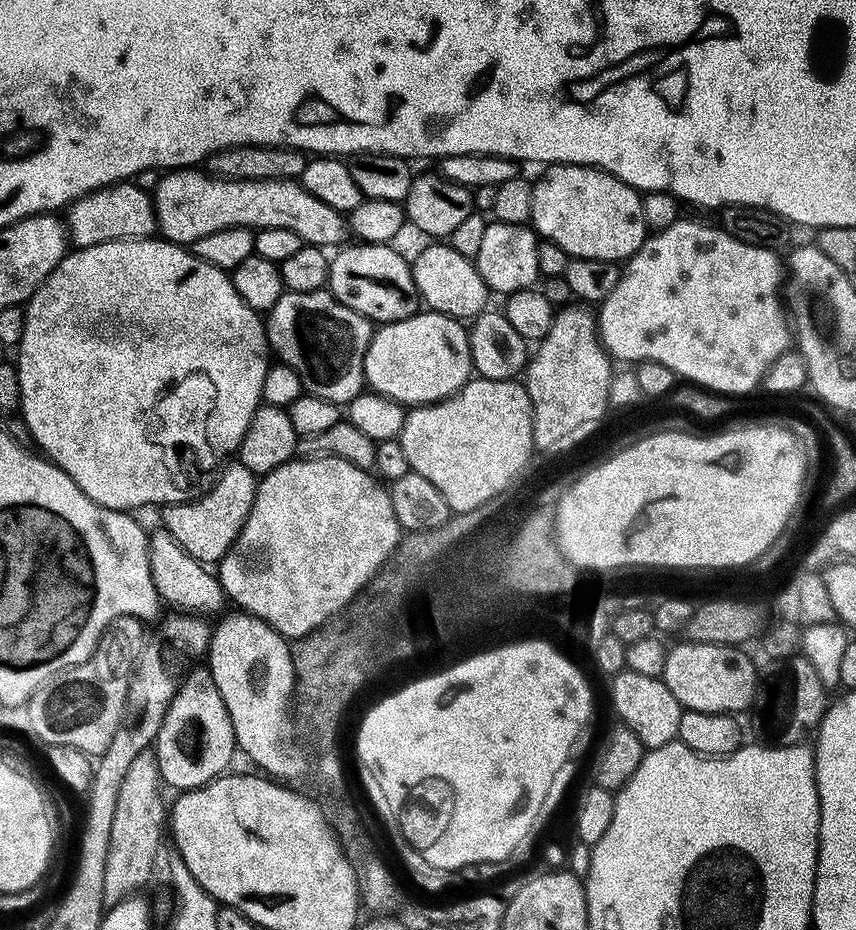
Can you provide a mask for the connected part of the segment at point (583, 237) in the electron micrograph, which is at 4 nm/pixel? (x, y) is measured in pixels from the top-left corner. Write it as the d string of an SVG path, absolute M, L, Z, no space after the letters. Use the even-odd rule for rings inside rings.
M553 164L541 172L544 173L540 181L537 179L532 185L530 224L537 237L544 239L545 236L550 243L557 244L565 252L565 257L624 262L644 245L650 231L643 218L642 196L637 189L601 168L587 168L581 164Z

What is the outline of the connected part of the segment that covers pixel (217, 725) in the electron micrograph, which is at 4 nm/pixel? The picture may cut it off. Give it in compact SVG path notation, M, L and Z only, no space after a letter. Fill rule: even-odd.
M200 666L179 685L153 742L159 777L166 786L176 788L178 792L204 787L229 769L227 766L236 754L235 745L233 723L218 686L214 684L212 672Z

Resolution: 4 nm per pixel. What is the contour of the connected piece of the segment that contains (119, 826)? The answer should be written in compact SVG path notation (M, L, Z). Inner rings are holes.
M138 771L129 772L117 790L117 806L113 825L110 826L109 850L105 860L105 901L109 905L127 900L139 893L148 880L156 855L160 852L160 835L166 832L166 800L160 797L161 783L157 780L140 780Z

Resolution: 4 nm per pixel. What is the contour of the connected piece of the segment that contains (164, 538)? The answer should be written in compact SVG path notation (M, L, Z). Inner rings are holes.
M163 528L151 533L148 557L152 584L165 603L170 602L185 613L199 616L211 616L214 613L217 615L224 610L222 608L226 605L226 597L219 577L215 573L210 574L211 571L193 556L186 555Z

